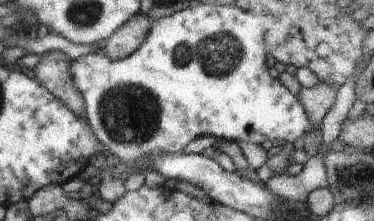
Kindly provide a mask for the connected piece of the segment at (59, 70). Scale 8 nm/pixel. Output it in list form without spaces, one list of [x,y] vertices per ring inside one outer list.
[[[52,54],[43,56],[33,70],[40,84],[48,88],[59,100],[63,100],[81,120],[84,118],[86,121],[84,100],[72,81],[70,64],[71,61],[66,55]]]

